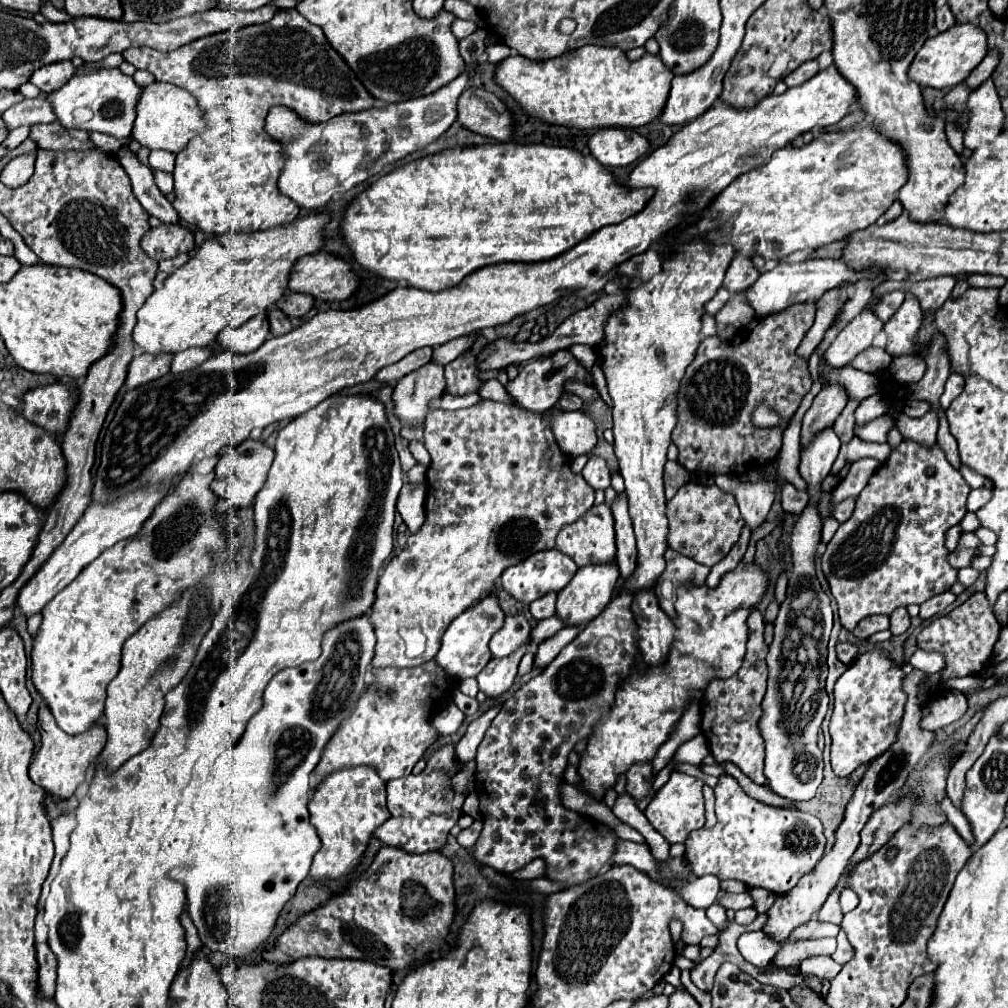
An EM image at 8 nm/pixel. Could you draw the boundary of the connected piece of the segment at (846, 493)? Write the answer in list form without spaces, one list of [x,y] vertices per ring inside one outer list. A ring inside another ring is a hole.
[[[859,459],[851,465],[849,473],[845,479],[841,479],[841,483],[835,487],[835,491],[831,493],[831,503],[841,503],[847,497],[857,497],[861,493],[861,489],[867,485],[869,477],[877,471],[881,463],[877,459]]]

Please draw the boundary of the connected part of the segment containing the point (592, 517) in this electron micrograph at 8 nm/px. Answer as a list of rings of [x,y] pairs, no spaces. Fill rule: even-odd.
[[[593,505],[581,519],[577,519],[571,525],[565,525],[557,535],[557,549],[565,555],[569,555],[577,567],[585,565],[607,565],[615,563],[615,531],[613,531],[613,515],[609,511],[609,505]]]

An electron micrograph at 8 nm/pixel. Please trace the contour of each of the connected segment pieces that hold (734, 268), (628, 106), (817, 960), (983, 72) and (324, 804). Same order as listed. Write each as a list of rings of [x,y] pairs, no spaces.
[[[735,257],[725,273],[723,287],[731,295],[737,295],[737,293],[743,293],[745,289],[749,289],[757,281],[757,277],[759,277],[759,271],[753,267],[753,263],[749,259]]]
[[[585,45],[561,57],[543,59],[543,61],[531,61],[523,55],[511,55],[497,65],[493,79],[523,107],[523,111],[529,117],[537,117],[553,125],[593,129],[593,127],[617,127],[617,125],[619,127],[641,127],[657,119],[669,95],[669,83],[673,75],[665,71],[665,65],[661,63],[659,55],[645,53],[641,59],[629,61],[625,53],[617,47],[613,49],[613,47]]]
[[[809,957],[805,959],[801,965],[799,965],[799,971],[801,973],[807,973],[807,975],[817,975],[821,979],[833,979],[833,975],[841,969],[839,963],[835,963],[833,959],[829,957]]]
[[[997,51],[987,53],[987,57],[985,57],[977,67],[975,67],[975,71],[973,71],[965,81],[963,81],[963,85],[969,87],[971,91],[977,89],[985,79],[991,77],[991,73],[993,73],[993,69],[997,67],[997,63],[999,63],[999,53],[997,53]]]
[[[353,767],[329,775],[313,793],[309,803],[311,823],[321,839],[321,849],[313,857],[313,879],[341,879],[355,871],[373,839],[373,831],[389,819],[385,805],[385,783],[373,767]]]

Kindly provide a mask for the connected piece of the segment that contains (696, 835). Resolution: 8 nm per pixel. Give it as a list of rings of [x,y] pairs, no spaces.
[[[723,773],[719,775],[719,781],[715,785],[715,813],[717,813],[717,825],[713,829],[697,829],[691,831],[685,841],[685,857],[693,865],[693,873],[697,877],[703,875],[717,875],[719,879],[739,879],[747,887],[763,887],[771,893],[783,895],[785,891],[793,889],[801,875],[809,873],[817,861],[823,855],[825,849],[825,837],[821,821],[815,815],[803,813],[799,809],[785,809],[785,807],[771,807],[765,805],[753,797],[749,797],[735,777]]]

